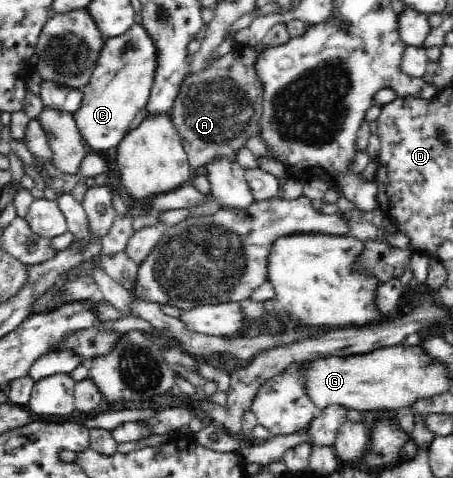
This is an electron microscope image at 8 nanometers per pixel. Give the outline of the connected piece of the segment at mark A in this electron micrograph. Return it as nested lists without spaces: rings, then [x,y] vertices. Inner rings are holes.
[[[276,23],[256,46],[235,47],[223,57],[210,63],[210,67],[189,72],[184,77],[178,97],[175,99],[170,120],[186,150],[191,169],[210,164],[212,160],[236,161],[238,149],[246,145],[248,139],[262,132],[263,78],[259,77],[256,65],[260,55],[268,48],[287,44],[290,35],[286,23]]]

